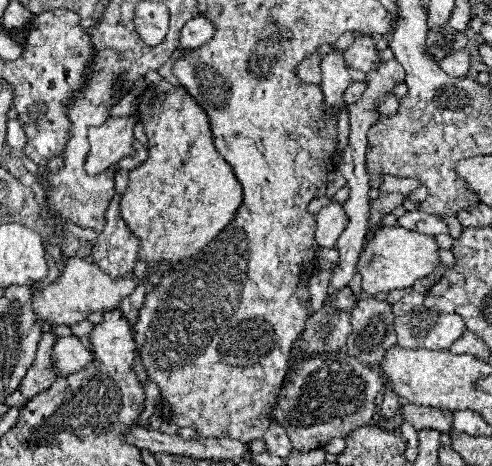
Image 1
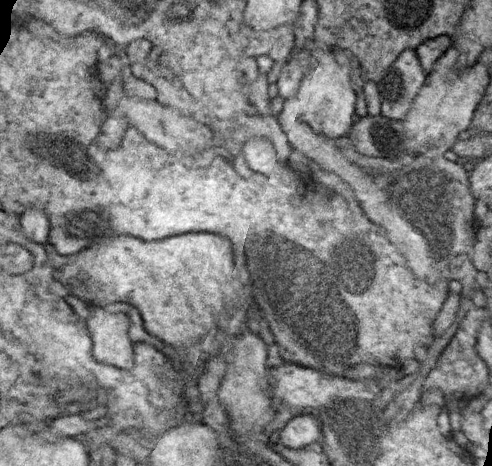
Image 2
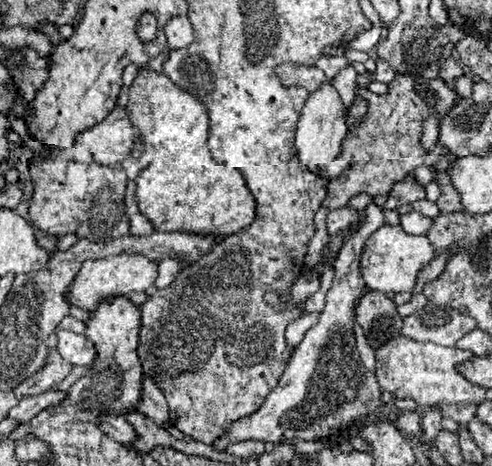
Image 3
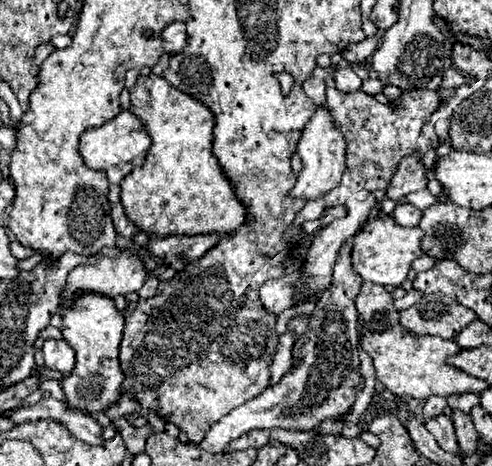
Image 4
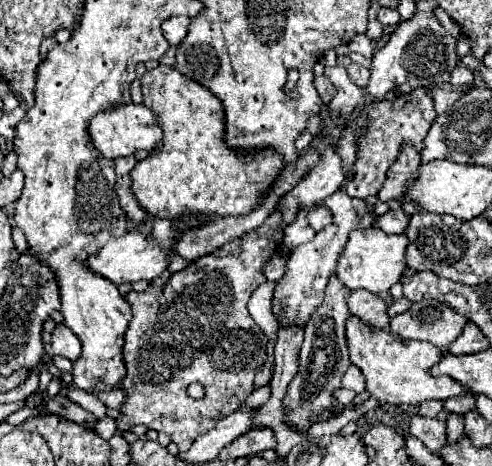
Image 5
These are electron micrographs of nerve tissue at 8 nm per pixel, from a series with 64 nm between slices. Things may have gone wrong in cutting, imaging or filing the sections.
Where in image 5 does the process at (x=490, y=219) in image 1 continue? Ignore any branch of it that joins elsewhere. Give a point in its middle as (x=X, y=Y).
(x=469, y=251)

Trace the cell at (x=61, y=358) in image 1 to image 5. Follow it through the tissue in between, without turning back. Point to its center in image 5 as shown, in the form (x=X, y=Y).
(x=64, y=343)

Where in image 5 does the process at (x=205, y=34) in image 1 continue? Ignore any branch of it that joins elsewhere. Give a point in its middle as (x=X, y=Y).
(x=176, y=30)

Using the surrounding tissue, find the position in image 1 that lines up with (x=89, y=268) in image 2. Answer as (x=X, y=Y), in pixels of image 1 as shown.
(x=169, y=98)

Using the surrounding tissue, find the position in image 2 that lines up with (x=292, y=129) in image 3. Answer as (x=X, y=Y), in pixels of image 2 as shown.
(x=163, y=154)

